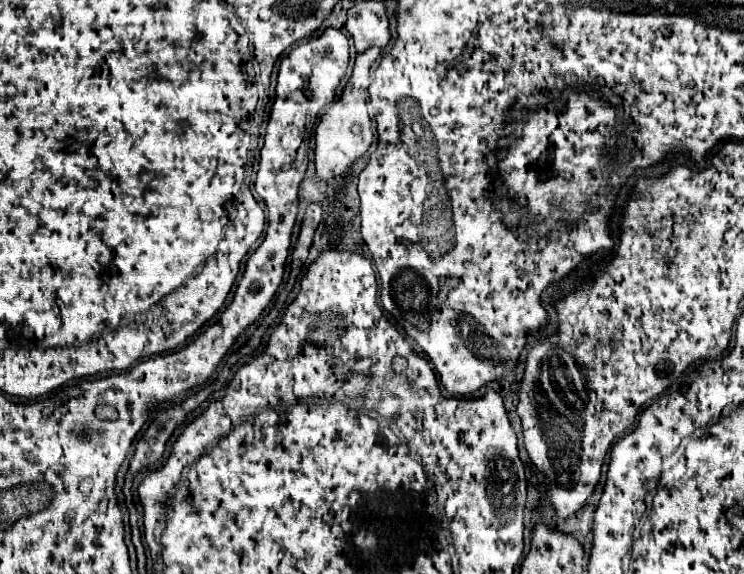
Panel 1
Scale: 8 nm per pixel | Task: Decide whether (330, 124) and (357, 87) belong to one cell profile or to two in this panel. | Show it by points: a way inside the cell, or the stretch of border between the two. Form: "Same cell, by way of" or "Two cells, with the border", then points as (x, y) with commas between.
Same cell, by way of (349, 109)

